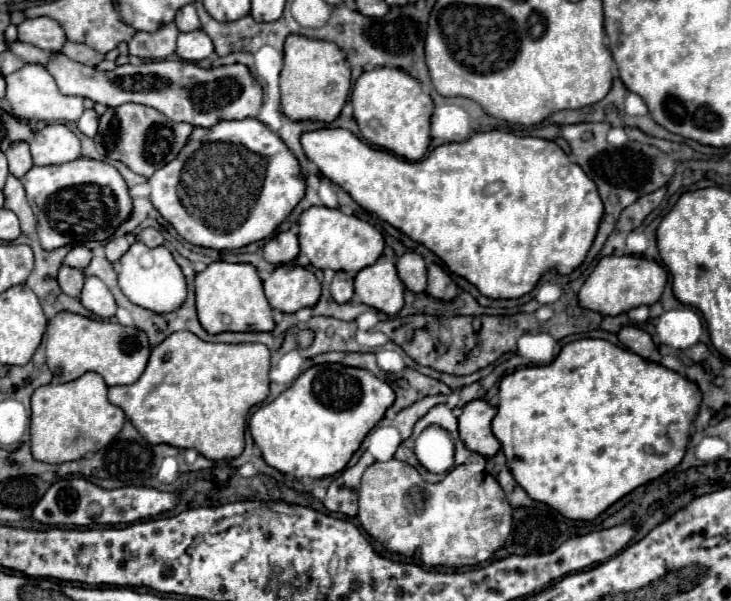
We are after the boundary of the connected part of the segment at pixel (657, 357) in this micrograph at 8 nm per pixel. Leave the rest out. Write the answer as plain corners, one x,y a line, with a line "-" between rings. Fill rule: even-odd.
623,326
621,332
619,332
619,340
629,348
633,350
635,354
639,354
641,358
649,360
649,362
661,362
661,354
651,338
649,332
643,332
635,326

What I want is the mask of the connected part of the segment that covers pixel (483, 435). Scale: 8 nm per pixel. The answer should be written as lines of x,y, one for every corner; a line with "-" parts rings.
473,400
463,406
463,414
459,416
459,438
465,448
489,458
495,456
501,444
491,434
491,420
497,414
493,406
485,400

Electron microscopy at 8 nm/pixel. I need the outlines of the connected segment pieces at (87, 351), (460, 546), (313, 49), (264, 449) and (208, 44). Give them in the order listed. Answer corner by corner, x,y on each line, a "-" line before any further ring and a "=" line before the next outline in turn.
59,312
47,324
47,366
53,374
53,382
63,384
77,380
85,372
97,372
107,386
133,384
145,370
151,346
145,332
127,328
117,322
103,322
83,318
71,312
=
393,458
387,462
375,462
365,470
359,488
357,520
363,530
367,530
367,534
391,554
415,558
425,568
463,568
483,564
499,548
503,548
513,530
512,512
513,508
509,506
499,482
487,472
473,474
467,466
455,466
441,482
427,484
413,466
=
291,34
285,40
285,62
281,70
281,110
293,120
313,120
313,122
333,122
339,118
341,108
347,102
351,88
351,72
345,62
345,54
325,40
309,40
305,36
=
321,364
303,372
273,402
255,410
249,432
269,466
295,478
325,478
349,464
363,438
393,402
393,388
369,370
=
193,30
193,32
181,32
177,38
177,56
181,60
189,62
199,62
207,58
215,50
211,38
203,30

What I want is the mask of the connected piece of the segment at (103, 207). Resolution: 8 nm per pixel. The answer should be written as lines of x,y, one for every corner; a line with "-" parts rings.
77,158
73,162
65,162
59,166
33,166
21,178
29,204
33,206
33,214
37,218
37,236
45,250
55,250
61,246
79,246
87,242
107,242
113,238
115,230
133,216
133,198
129,194
127,182
119,174
117,168
103,160
93,158

